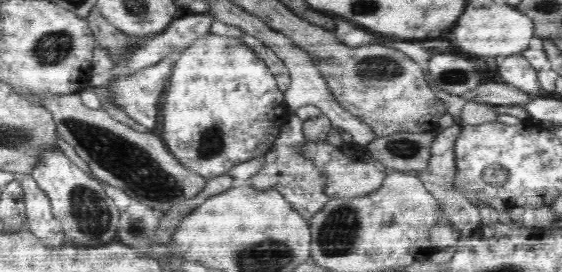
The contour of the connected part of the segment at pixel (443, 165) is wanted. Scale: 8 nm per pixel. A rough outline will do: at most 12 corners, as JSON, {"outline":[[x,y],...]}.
{"outline":[[461,128],[439,131],[430,170],[418,173],[460,234],[481,224],[480,209],[456,189]]}

